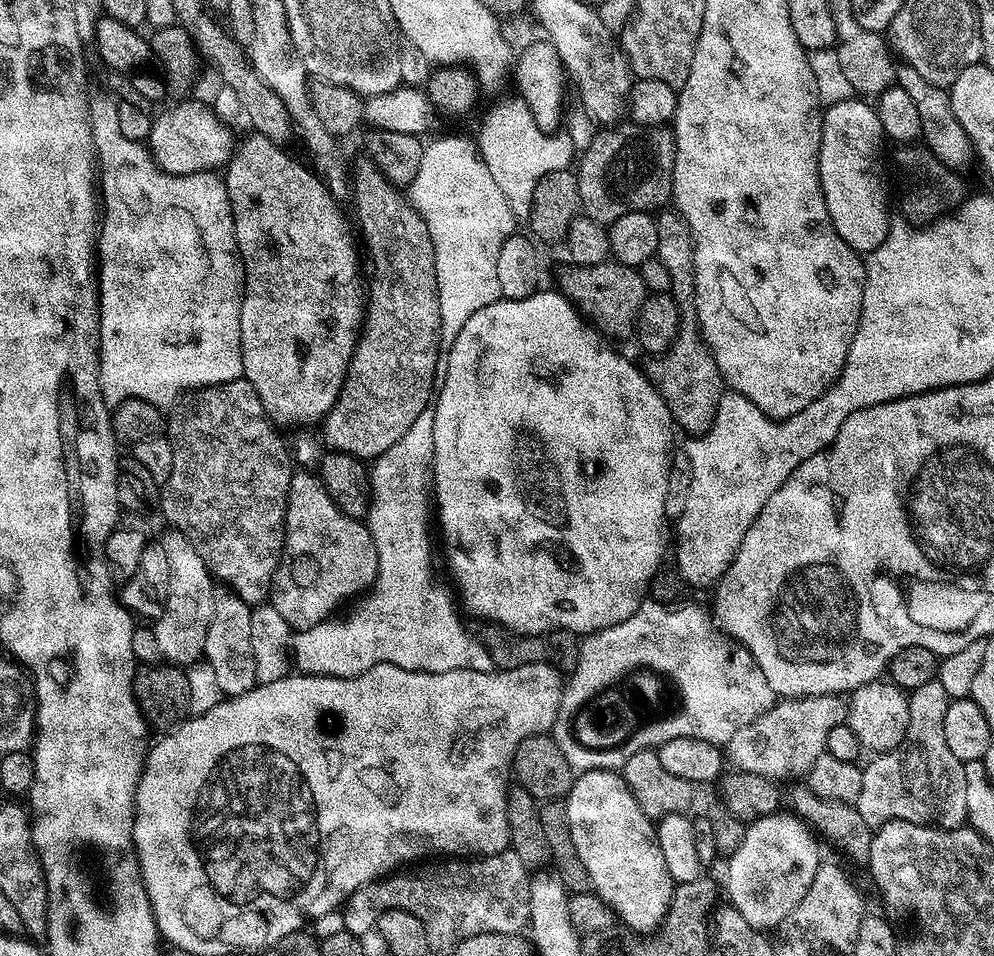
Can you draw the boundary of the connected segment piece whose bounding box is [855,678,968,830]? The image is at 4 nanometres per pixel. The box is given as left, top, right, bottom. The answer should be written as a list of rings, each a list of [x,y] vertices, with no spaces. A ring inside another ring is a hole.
[[[940,679],[926,682],[926,686],[911,689],[908,696],[909,725],[900,745],[888,751],[873,755],[873,760],[862,768],[862,794],[856,799],[856,809],[864,821],[873,830],[881,828],[891,820],[901,820],[911,824],[927,824],[934,828],[962,828],[968,819],[966,810],[966,770],[965,761],[954,758],[954,754],[946,747],[943,720],[948,709],[948,695],[942,690]]]

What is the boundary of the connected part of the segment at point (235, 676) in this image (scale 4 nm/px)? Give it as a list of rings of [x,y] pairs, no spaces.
[[[230,590],[219,593],[214,602],[214,618],[206,630],[203,659],[214,670],[218,690],[225,697],[242,696],[256,687],[258,666],[254,666],[254,645],[250,639],[250,618],[253,605],[242,602]]]

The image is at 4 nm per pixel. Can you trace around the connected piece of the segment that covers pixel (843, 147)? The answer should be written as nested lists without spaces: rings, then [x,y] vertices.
[[[849,98],[827,105],[822,115],[820,185],[826,210],[834,222],[834,230],[838,230],[838,238],[842,238],[846,246],[861,254],[873,252],[882,246],[890,223],[890,192],[884,189],[884,180],[880,177],[880,143],[886,140],[882,122],[875,107],[864,98]]]

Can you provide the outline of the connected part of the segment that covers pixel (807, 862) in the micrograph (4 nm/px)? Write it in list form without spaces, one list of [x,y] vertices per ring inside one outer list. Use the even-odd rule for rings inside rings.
[[[788,812],[756,819],[745,827],[742,845],[726,862],[726,898],[748,925],[763,932],[771,931],[802,902],[822,862],[815,839],[811,829]]]

